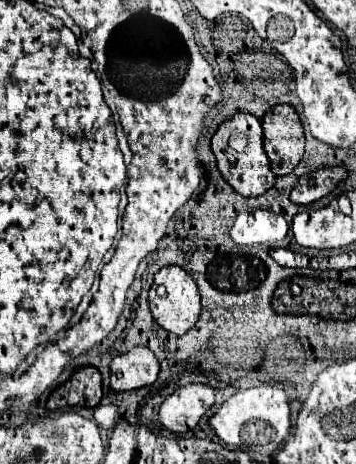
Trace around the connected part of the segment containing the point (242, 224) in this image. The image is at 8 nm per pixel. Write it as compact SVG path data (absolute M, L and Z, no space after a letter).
M257 209L249 213L241 213L231 229L231 237L239 245L255 245L255 243L271 243L281 241L289 231L289 223L267 209Z

